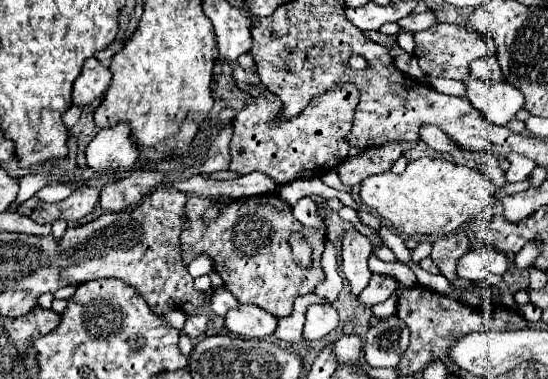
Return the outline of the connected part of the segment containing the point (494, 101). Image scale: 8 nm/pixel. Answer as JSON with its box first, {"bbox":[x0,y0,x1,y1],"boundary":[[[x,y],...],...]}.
{"bbox":[463,75,523,125],"boundary":[[[467,75],[463,83],[471,105],[495,125],[505,125],[523,107],[523,95],[507,81],[481,81]]]}

